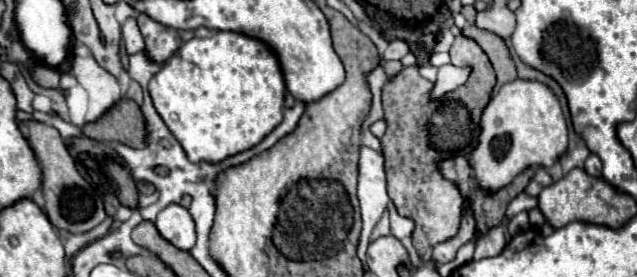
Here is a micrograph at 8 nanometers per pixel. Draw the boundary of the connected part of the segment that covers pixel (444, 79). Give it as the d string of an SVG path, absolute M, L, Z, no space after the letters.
M452 64L438 68L438 78L434 82L434 88L430 90L430 100L438 102L448 92L454 92L458 86L462 86L468 80L468 74L470 74L468 68L458 68Z

